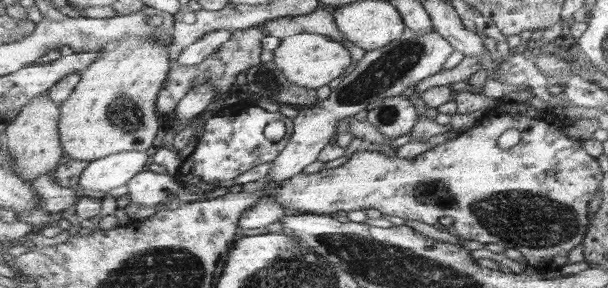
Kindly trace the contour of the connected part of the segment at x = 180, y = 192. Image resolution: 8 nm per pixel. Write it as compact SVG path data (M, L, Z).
M142 171L128 184L130 200L142 206L158 205L170 201L173 197L180 203L191 203L205 199L204 195L189 194L183 190L181 182L176 175L158 174L156 172Z

